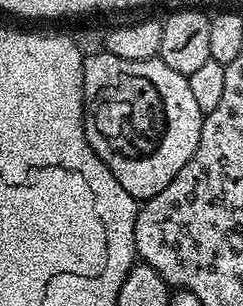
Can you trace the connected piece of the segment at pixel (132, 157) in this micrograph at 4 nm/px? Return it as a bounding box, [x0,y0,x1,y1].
[83,51,203,202]

